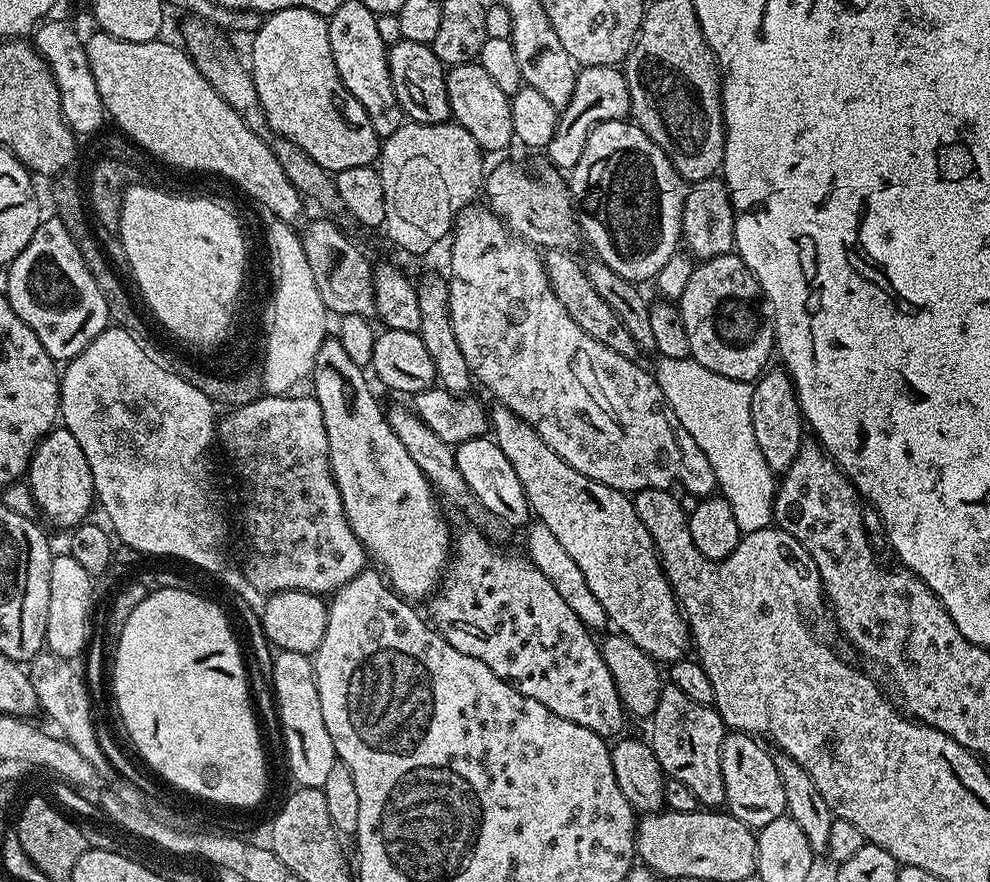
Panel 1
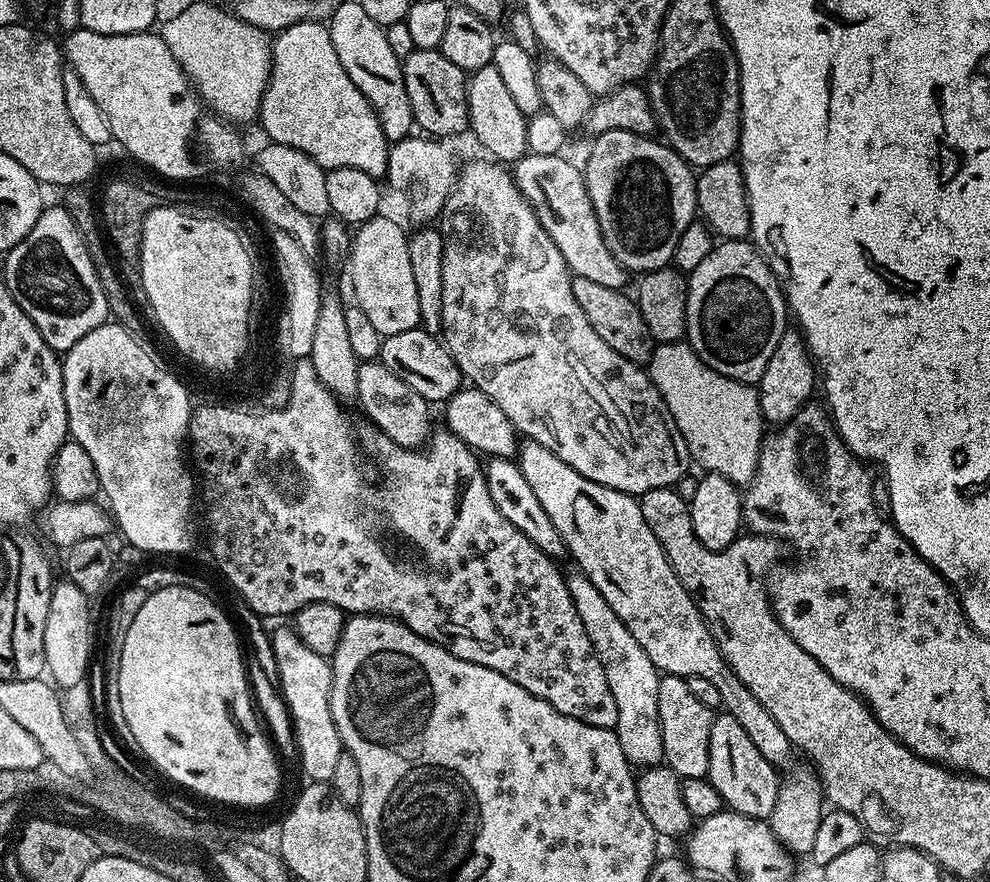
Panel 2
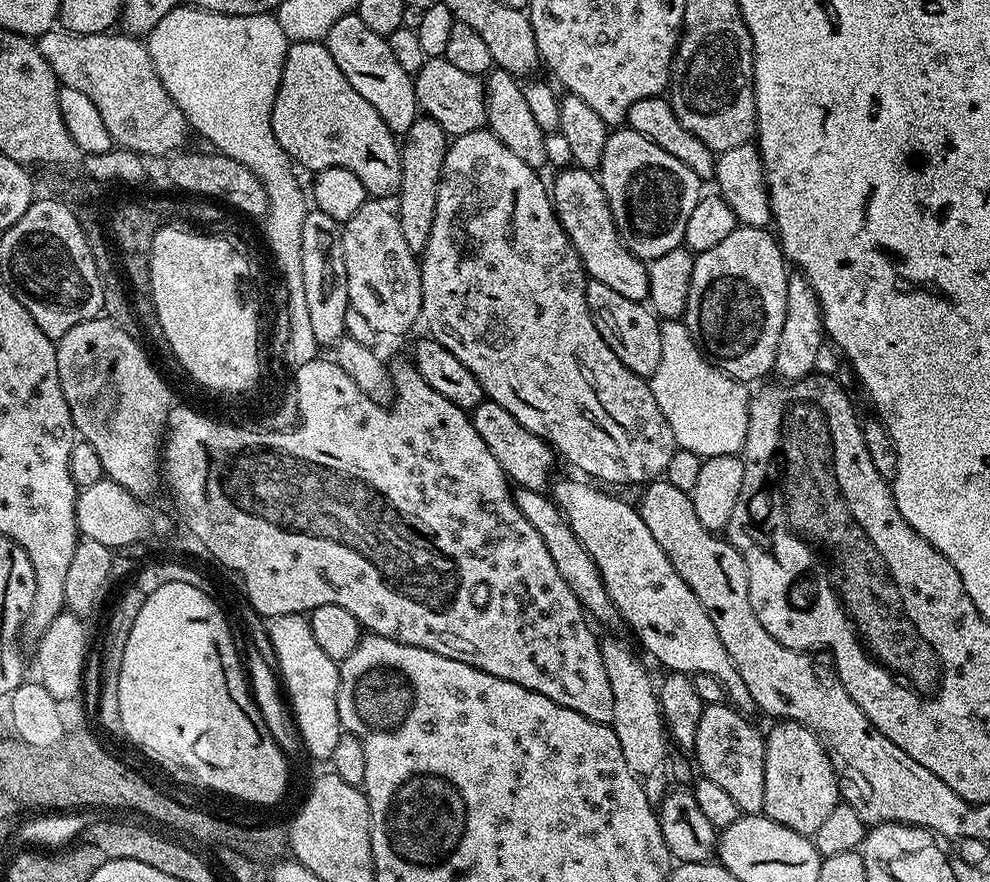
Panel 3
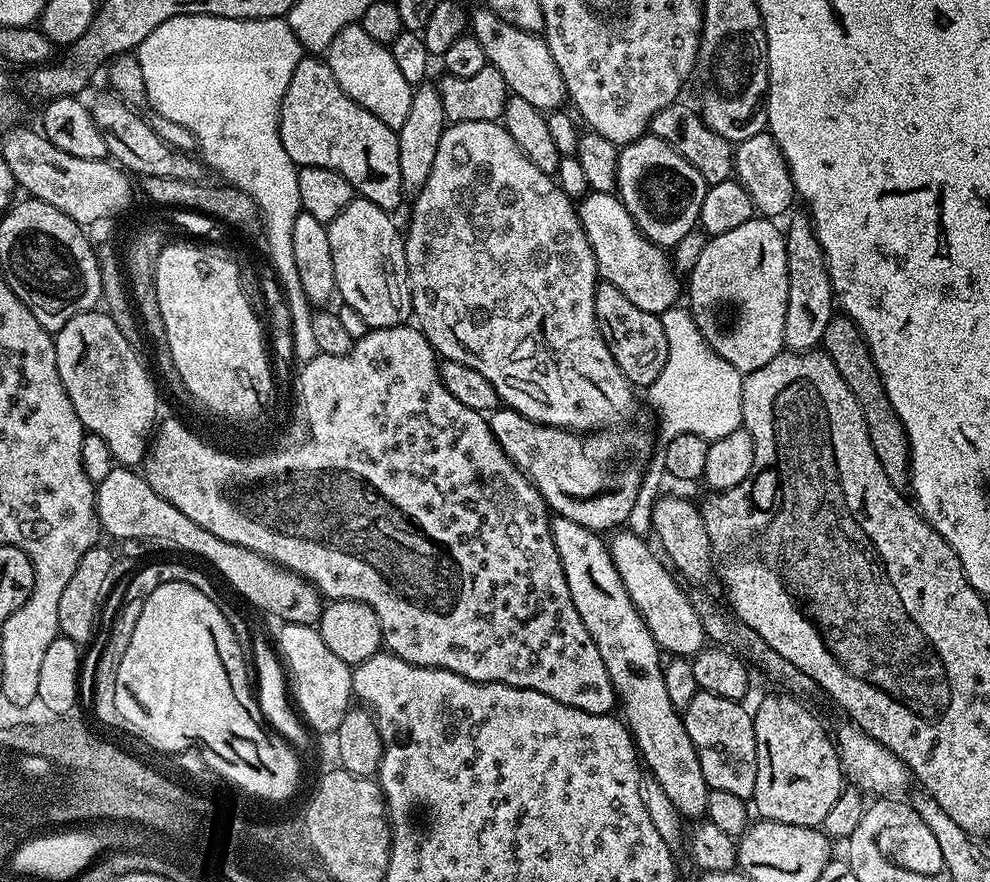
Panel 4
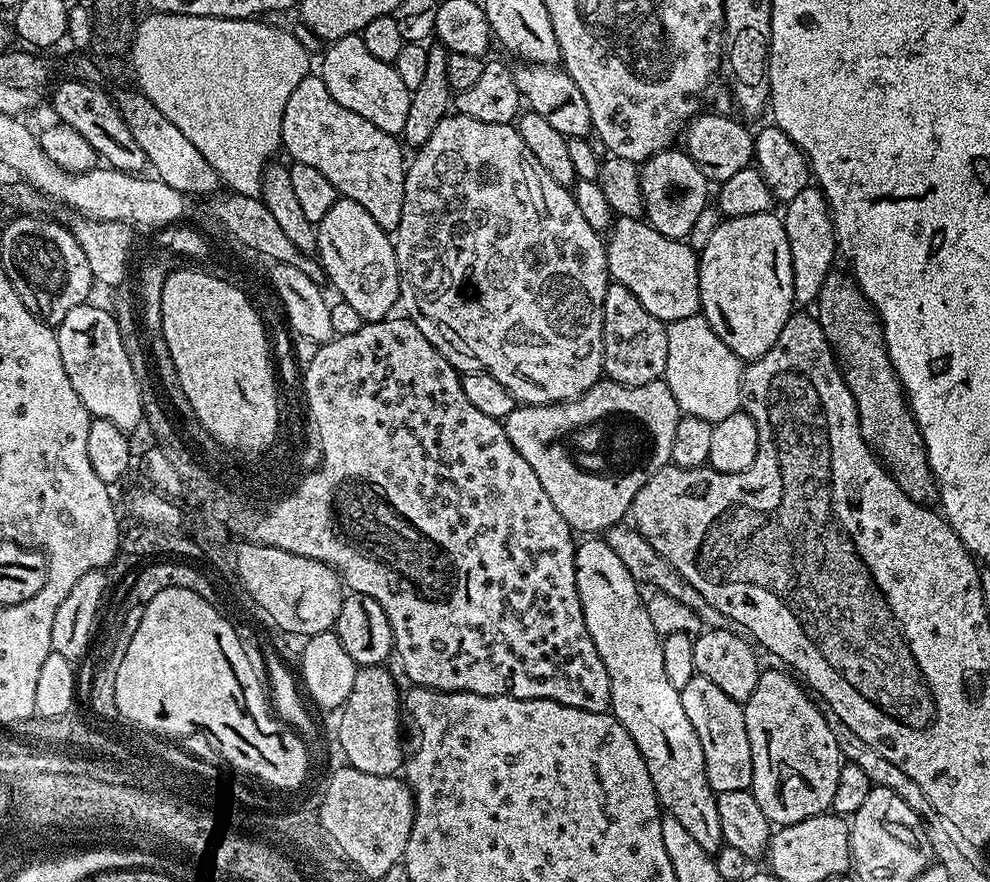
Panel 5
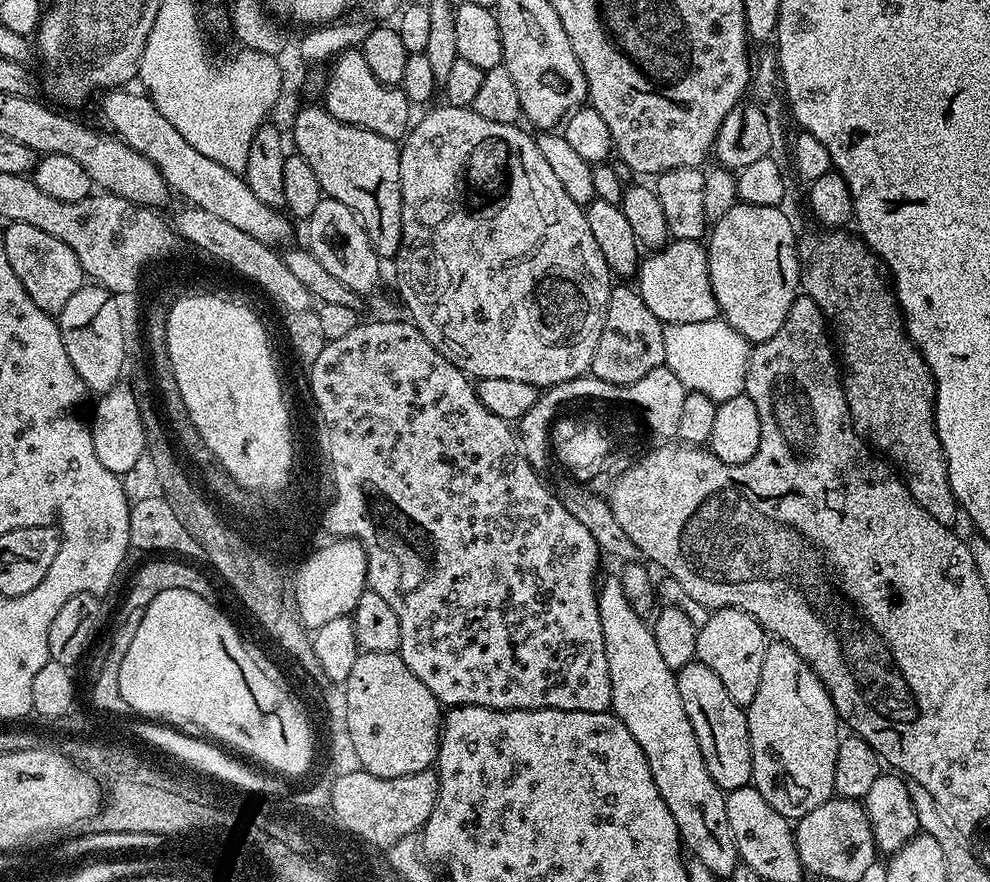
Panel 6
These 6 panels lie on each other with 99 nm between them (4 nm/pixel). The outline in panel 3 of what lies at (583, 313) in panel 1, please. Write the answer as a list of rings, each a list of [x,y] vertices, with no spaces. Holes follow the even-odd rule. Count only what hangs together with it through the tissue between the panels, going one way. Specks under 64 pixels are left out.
[[[589,279],[586,286],[586,306],[594,326],[598,326],[598,334],[602,334],[602,342],[614,350],[618,362],[634,374],[651,378],[658,370],[658,362],[662,362],[662,321],[651,307],[639,300],[625,298],[618,290],[610,290],[610,286],[593,279]]]

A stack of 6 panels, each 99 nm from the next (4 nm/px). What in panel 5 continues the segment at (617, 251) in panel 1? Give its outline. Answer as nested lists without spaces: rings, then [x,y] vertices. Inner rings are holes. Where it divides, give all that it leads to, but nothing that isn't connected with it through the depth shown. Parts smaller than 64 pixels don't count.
[[[665,150],[643,161],[640,185],[647,223],[675,240],[684,240],[690,234],[690,226],[694,226],[698,214],[710,204],[710,182],[683,150]]]

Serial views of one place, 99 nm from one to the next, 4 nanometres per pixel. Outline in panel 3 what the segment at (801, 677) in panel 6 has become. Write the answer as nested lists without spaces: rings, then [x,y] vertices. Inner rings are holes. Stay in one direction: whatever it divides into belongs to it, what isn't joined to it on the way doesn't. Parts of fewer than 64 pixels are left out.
[[[780,720],[773,724],[776,725],[764,736],[766,794],[763,815],[769,816],[771,820],[790,830],[801,832],[804,836],[815,837],[818,826],[826,822],[830,810],[834,810],[834,806],[841,803],[840,781],[836,778],[836,771],[830,758],[824,752],[822,742],[810,729],[793,720]]]

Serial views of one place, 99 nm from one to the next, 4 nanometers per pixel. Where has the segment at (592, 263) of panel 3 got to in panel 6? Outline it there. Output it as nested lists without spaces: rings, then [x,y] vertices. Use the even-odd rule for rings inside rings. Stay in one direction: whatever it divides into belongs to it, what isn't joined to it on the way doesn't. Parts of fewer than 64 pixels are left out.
[[[673,239],[663,248],[645,255],[640,261],[634,280],[642,302],[650,306],[650,311],[665,326],[710,322],[720,316],[720,307],[710,284],[708,249],[699,240]]]

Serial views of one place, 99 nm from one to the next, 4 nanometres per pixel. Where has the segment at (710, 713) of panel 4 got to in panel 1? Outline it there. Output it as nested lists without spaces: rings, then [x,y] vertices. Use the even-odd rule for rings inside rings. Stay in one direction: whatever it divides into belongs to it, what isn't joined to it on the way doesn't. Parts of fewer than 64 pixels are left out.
[[[735,730],[729,731],[722,742],[722,778],[727,811],[753,830],[766,827],[788,810],[786,790],[782,790],[782,778],[778,778],[773,753],[768,753],[763,746],[757,737]]]

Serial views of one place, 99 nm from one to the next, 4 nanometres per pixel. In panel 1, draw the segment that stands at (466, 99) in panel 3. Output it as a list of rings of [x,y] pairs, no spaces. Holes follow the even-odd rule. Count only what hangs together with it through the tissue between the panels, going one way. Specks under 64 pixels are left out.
[[[402,39],[388,49],[388,69],[398,106],[409,121],[422,124],[447,124],[452,120],[450,94],[446,92],[446,65],[434,54],[432,45]]]

